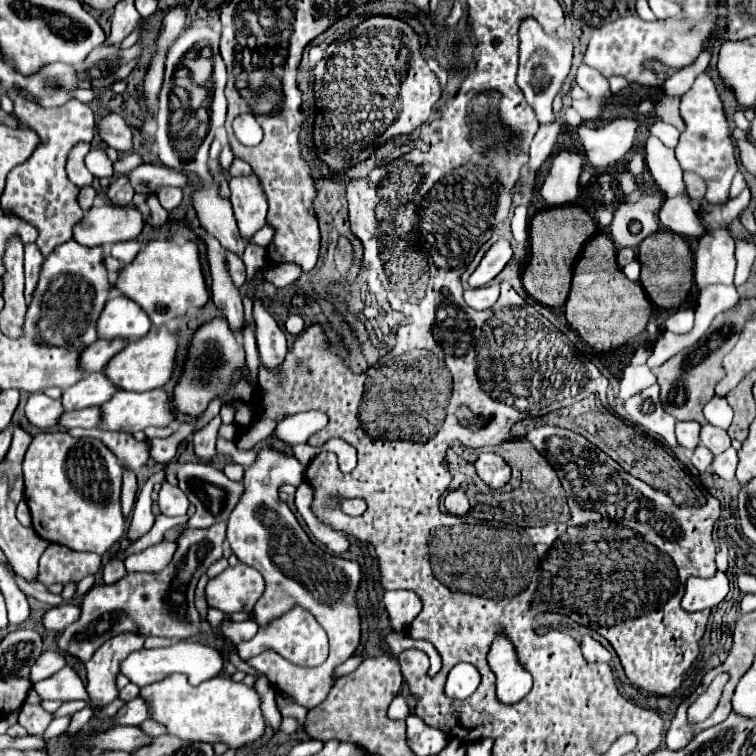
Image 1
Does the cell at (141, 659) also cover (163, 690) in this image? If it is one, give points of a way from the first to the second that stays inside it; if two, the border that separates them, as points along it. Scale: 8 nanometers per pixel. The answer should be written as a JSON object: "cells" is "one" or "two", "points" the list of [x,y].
{"cells":"two","points":[[140,687],[148,686],[174,673],[188,676],[188,681],[192,685],[199,685],[201,682],[206,682],[219,675]]}

